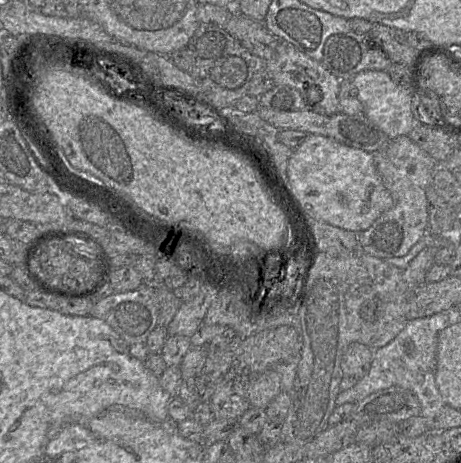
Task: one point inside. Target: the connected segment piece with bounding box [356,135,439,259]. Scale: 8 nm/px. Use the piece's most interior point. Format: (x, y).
(406, 170)

